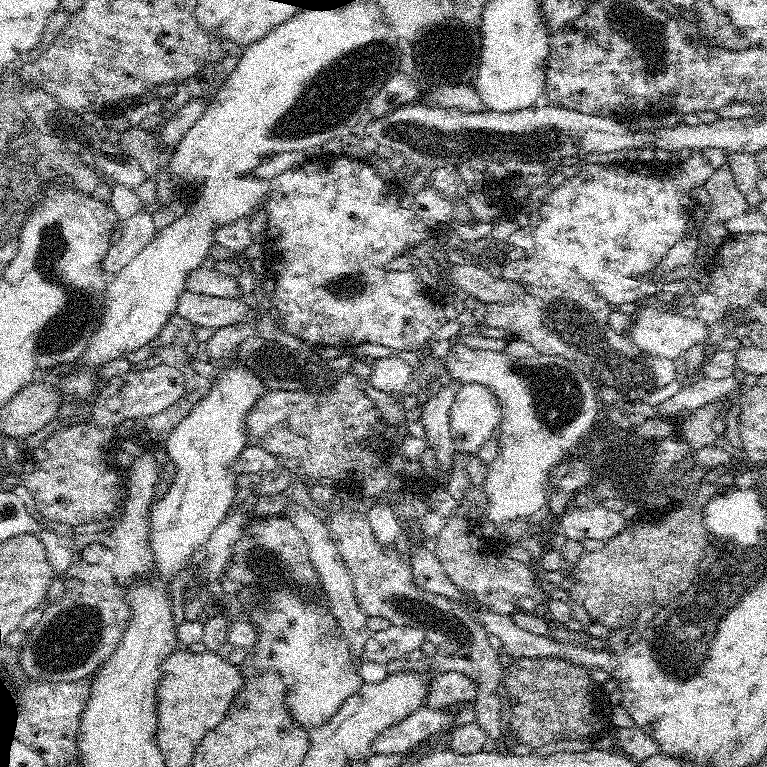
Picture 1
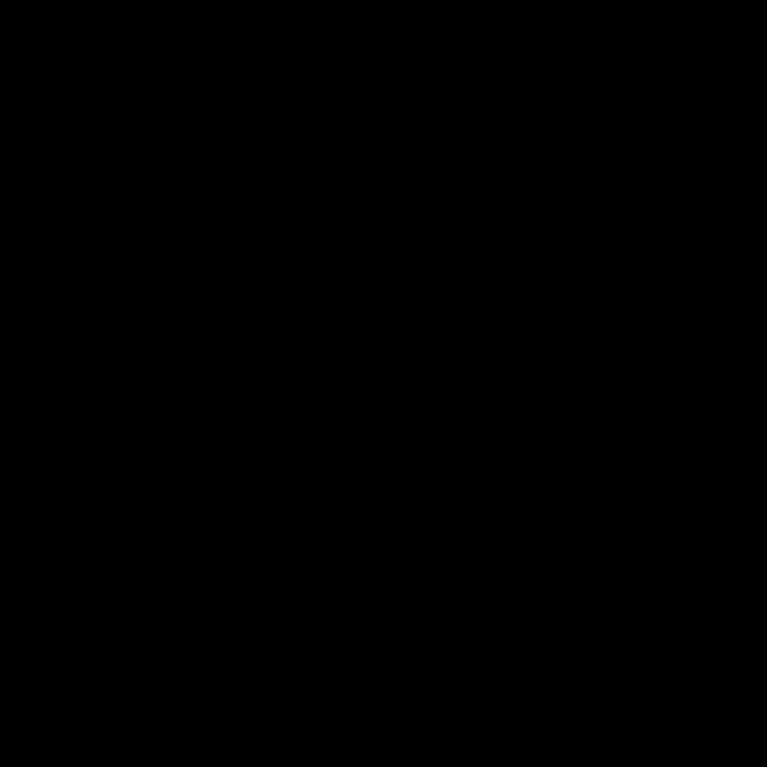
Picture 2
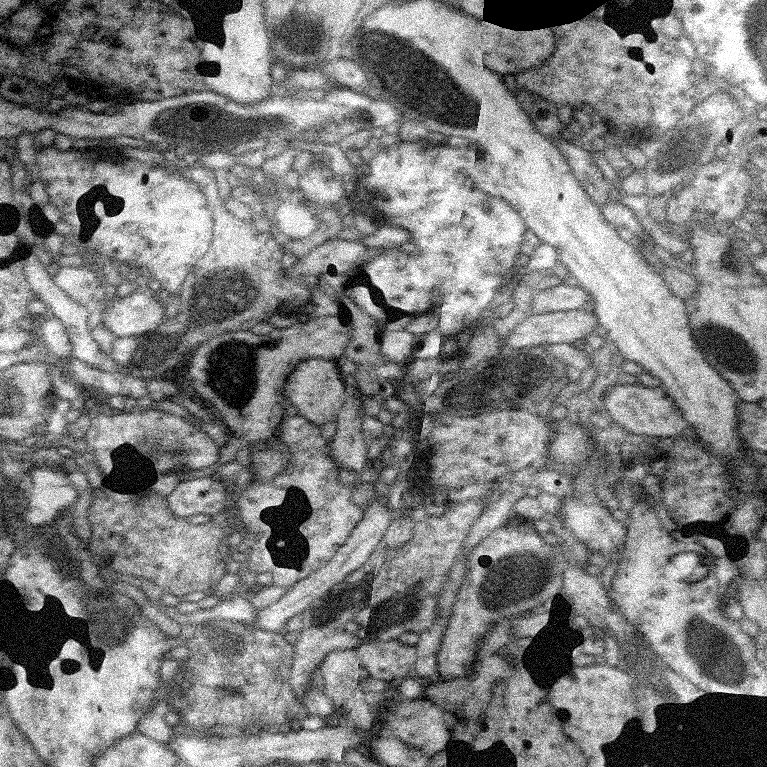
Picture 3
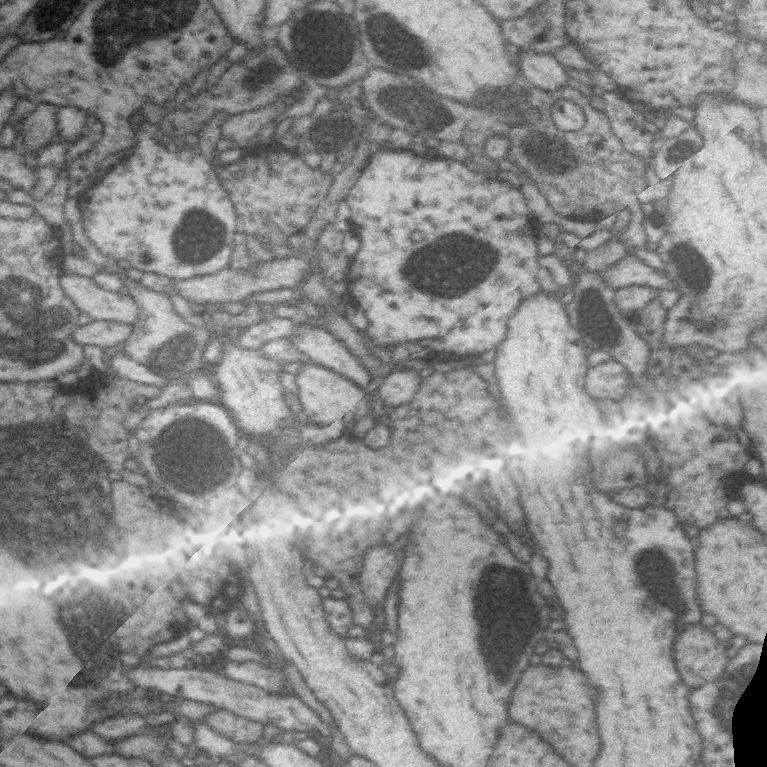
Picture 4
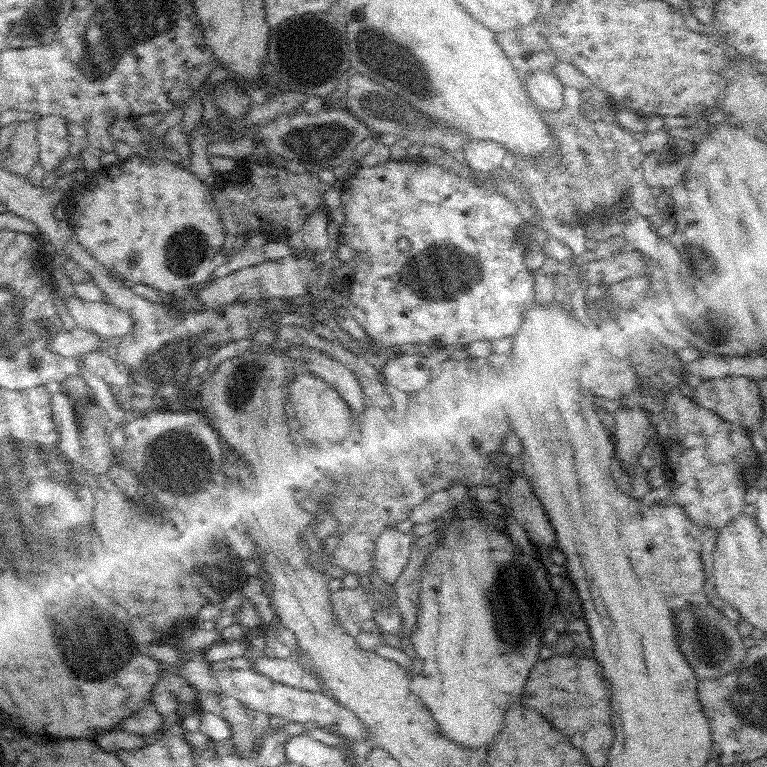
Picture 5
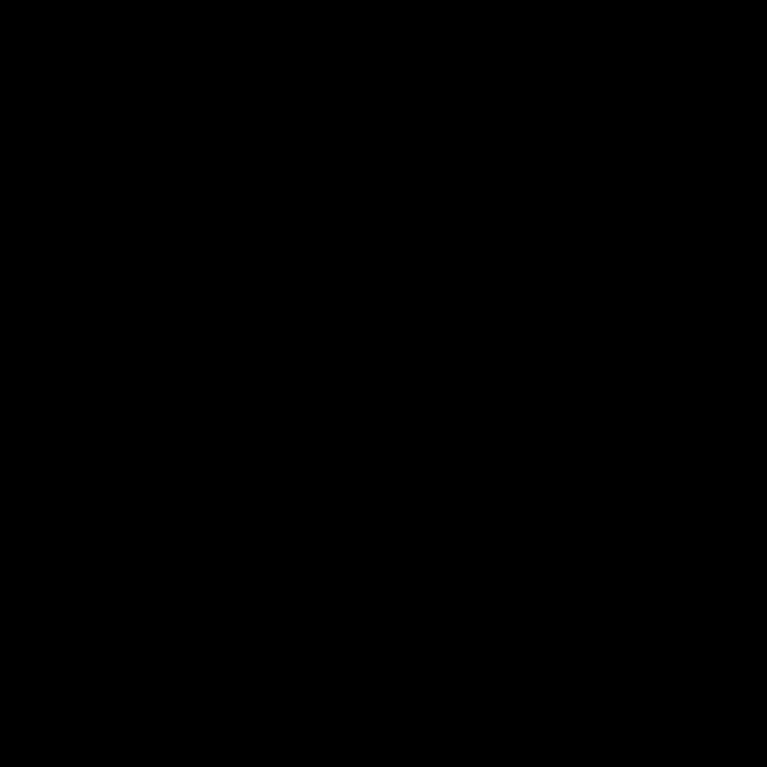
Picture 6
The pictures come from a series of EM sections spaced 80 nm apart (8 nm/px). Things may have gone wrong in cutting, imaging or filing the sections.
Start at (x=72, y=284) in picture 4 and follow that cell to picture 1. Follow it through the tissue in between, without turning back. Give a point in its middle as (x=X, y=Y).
(x=668, y=335)

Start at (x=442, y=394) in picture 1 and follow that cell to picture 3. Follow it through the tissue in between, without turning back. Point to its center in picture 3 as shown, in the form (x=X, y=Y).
(x=349, y=448)

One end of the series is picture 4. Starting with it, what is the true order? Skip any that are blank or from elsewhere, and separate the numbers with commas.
4, 5, 1, 3

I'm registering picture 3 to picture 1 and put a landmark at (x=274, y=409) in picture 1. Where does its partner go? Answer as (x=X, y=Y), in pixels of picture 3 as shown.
(x=508, y=424)

